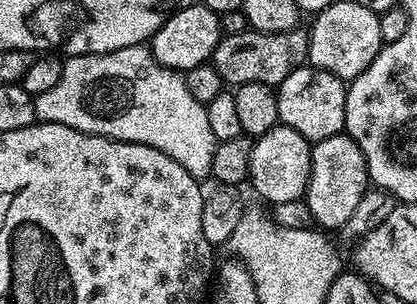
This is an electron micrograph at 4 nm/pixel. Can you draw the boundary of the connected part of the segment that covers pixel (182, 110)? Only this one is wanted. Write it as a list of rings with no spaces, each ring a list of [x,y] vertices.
[[[147,44],[122,47],[109,53],[69,56],[64,61],[62,79],[58,79],[58,84],[52,90],[38,95],[34,100],[37,122],[62,123],[83,133],[110,137],[113,141],[129,141],[154,147],[170,155],[174,163],[182,163],[182,167],[186,167],[186,171],[190,171],[190,175],[197,179],[207,178],[212,172],[218,142],[214,131],[210,131],[205,106],[198,103],[194,95],[190,95],[190,87],[186,87],[183,76],[177,70],[165,69],[153,59],[151,48]]]

